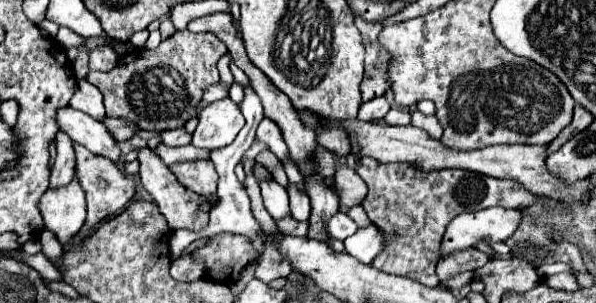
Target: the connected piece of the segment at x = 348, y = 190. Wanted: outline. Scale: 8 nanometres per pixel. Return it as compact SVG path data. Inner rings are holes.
M337 161L333 183L339 193L339 207L343 213L347 213L355 205L361 205L367 197L365 181L355 173L355 169L347 167L345 161Z

